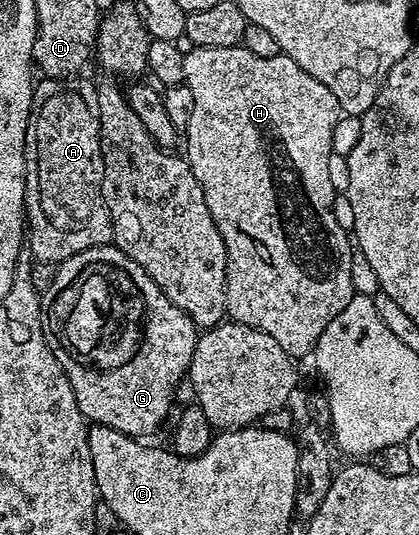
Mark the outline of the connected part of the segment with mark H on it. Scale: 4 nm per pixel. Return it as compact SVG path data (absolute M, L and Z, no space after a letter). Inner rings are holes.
M243 46L238 48L194 48L184 56L184 61L186 62L184 83L188 84L190 90L194 93L194 111L192 111L190 122L186 129L186 135L188 135L186 159L188 165L192 168L194 178L198 178L198 186L202 186L202 194L206 198L206 206L210 210L210 218L214 218L214 226L218 226L218 234L222 234L222 242L226 246L226 286L224 287L226 302L224 307L227 315L237 324L245 324L254 330L262 330L262 334L270 334L270 338L274 338L274 342L278 342L278 346L282 346L282 350L286 350L288 356L301 358L300 356L306 355L307 352L309 355L315 349L318 338L322 338L322 330L326 330L326 326L330 326L330 322L334 322L334 318L338 318L338 314L342 314L342 310L346 310L346 302L350 302L350 298L354 295L351 284L351 258L354 244L346 231L345 225L344 228L340 225L340 220L336 217L335 210L332 209L332 203L338 199L338 193L334 186L330 184L329 177L329 159L332 154L334 126L340 121L342 115L340 103L334 98L334 94L330 94L330 90L326 90L326 86L322 86L322 82L318 82L318 78L310 78L310 74L306 74L306 70L302 70L302 66L298 66L298 62L294 62L289 56L283 54L274 58L258 58L258 54L250 54L250 50L246 50Z

